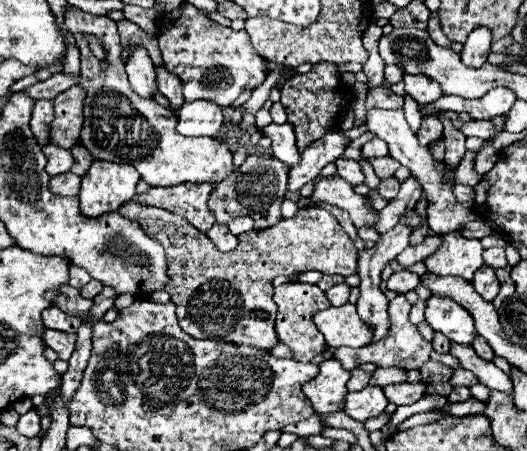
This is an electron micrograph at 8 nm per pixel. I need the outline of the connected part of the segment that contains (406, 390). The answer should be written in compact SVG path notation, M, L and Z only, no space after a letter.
M401 382L401 384L393 384L393 386L385 386L385 396L389 402L393 404L413 404L417 400L421 400L427 394L441 394L447 396L451 392L451 384L443 382L443 384L411 384L411 382Z

